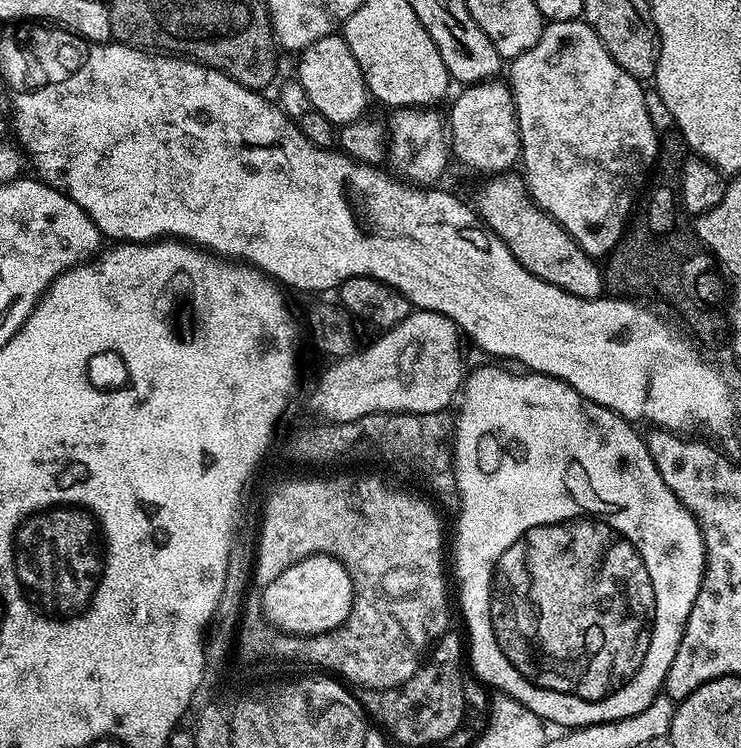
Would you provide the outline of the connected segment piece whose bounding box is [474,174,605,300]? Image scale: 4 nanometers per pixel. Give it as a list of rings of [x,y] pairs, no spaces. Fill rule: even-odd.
[[[496,174],[485,179],[488,181],[474,199],[480,219],[510,250],[510,254],[530,270],[530,274],[578,298],[597,299],[605,291],[601,265],[582,251],[578,242],[574,242],[572,235],[553,216],[547,216],[534,203],[519,175],[510,175]]]

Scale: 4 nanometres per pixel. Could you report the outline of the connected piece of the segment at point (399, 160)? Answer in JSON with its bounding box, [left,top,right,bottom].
[386,106,450,186]

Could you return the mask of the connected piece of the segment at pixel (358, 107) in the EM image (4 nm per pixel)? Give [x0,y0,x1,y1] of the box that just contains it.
[294,34,370,126]

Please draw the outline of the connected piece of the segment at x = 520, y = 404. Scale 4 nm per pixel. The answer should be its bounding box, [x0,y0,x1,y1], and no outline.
[450,364,704,730]

